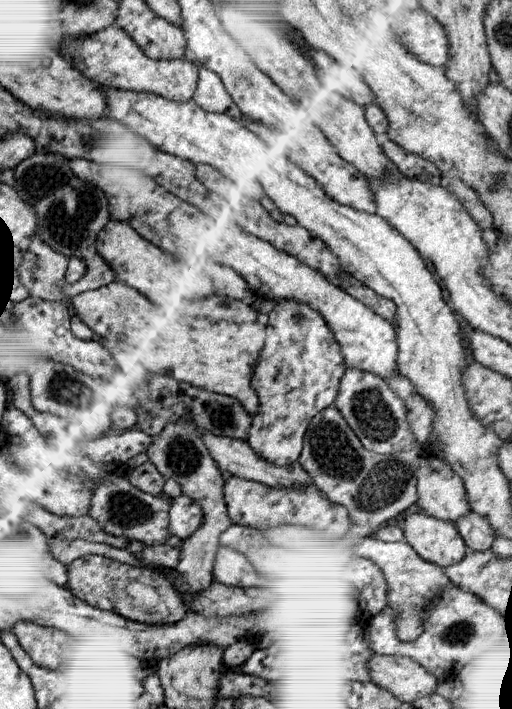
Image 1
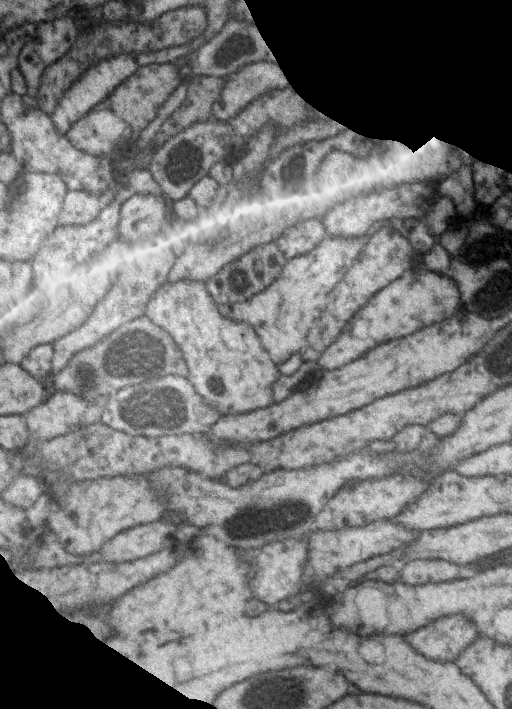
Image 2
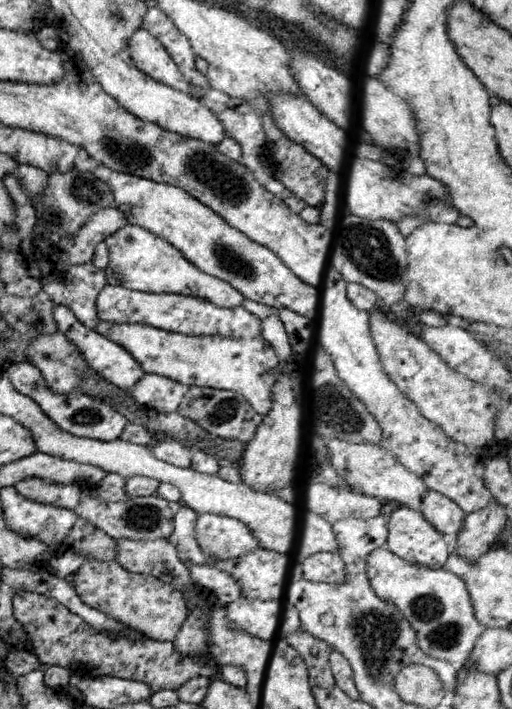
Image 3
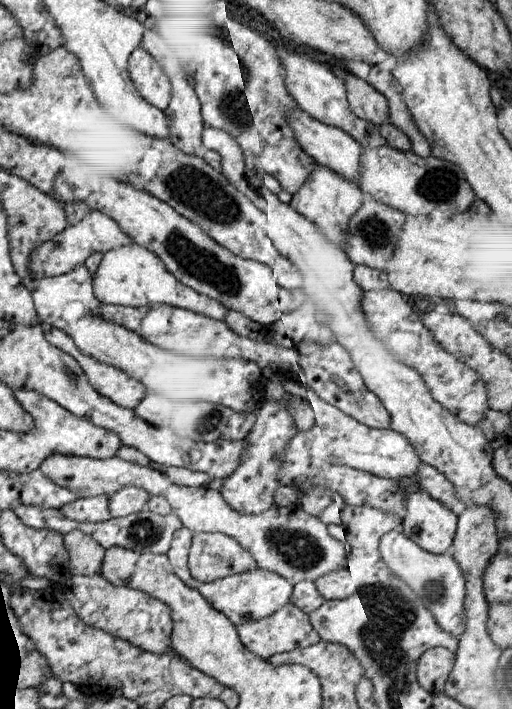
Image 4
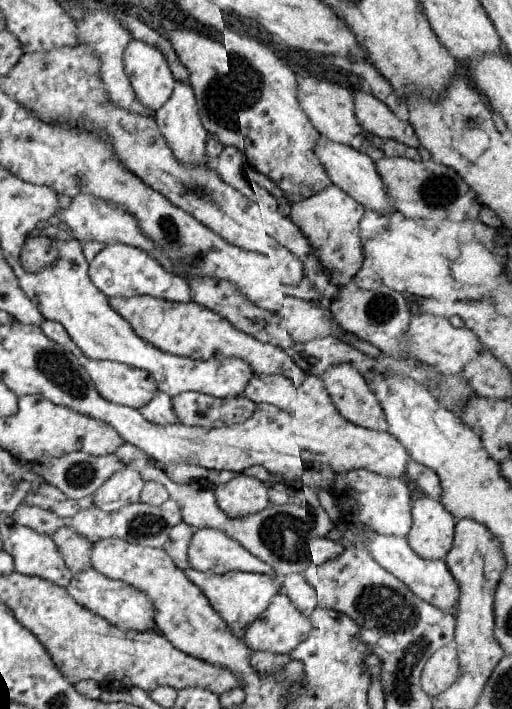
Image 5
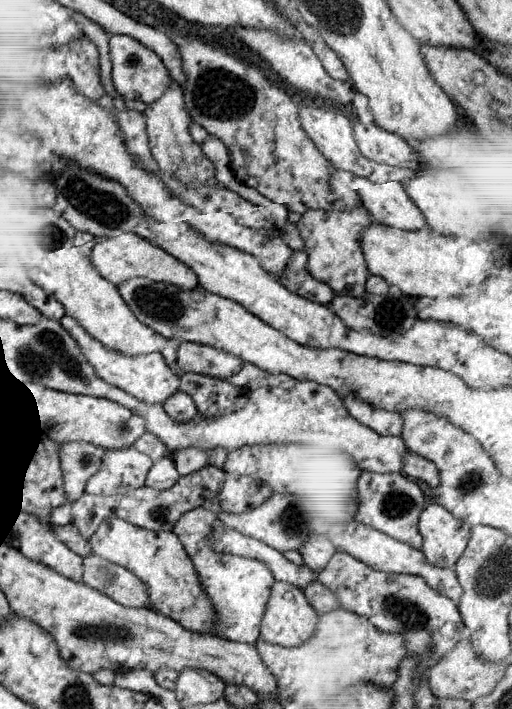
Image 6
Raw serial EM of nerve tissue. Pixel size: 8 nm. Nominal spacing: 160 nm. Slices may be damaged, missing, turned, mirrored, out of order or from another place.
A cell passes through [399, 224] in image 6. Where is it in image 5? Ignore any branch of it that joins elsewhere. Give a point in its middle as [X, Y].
[355, 174]

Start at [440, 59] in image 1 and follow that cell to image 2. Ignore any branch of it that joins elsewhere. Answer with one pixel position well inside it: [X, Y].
[446, 638]

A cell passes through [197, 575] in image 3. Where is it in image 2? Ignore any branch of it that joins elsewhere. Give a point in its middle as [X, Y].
[79, 207]

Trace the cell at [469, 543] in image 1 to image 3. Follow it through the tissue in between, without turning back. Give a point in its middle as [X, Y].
[445, 517]

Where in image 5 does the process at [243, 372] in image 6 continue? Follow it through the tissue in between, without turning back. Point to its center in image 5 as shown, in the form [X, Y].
[272, 390]

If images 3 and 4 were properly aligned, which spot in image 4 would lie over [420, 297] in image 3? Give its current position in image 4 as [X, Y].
[433, 283]

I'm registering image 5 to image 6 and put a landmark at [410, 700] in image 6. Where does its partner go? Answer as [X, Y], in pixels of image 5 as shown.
[397, 692]

